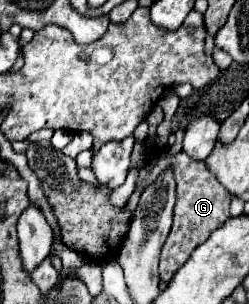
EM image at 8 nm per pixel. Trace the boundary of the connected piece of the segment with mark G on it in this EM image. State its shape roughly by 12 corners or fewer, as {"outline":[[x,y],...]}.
{"outline":[[184,152],[148,156],[138,186],[170,164],[178,194],[162,247],[168,282],[230,218],[230,194]]}

